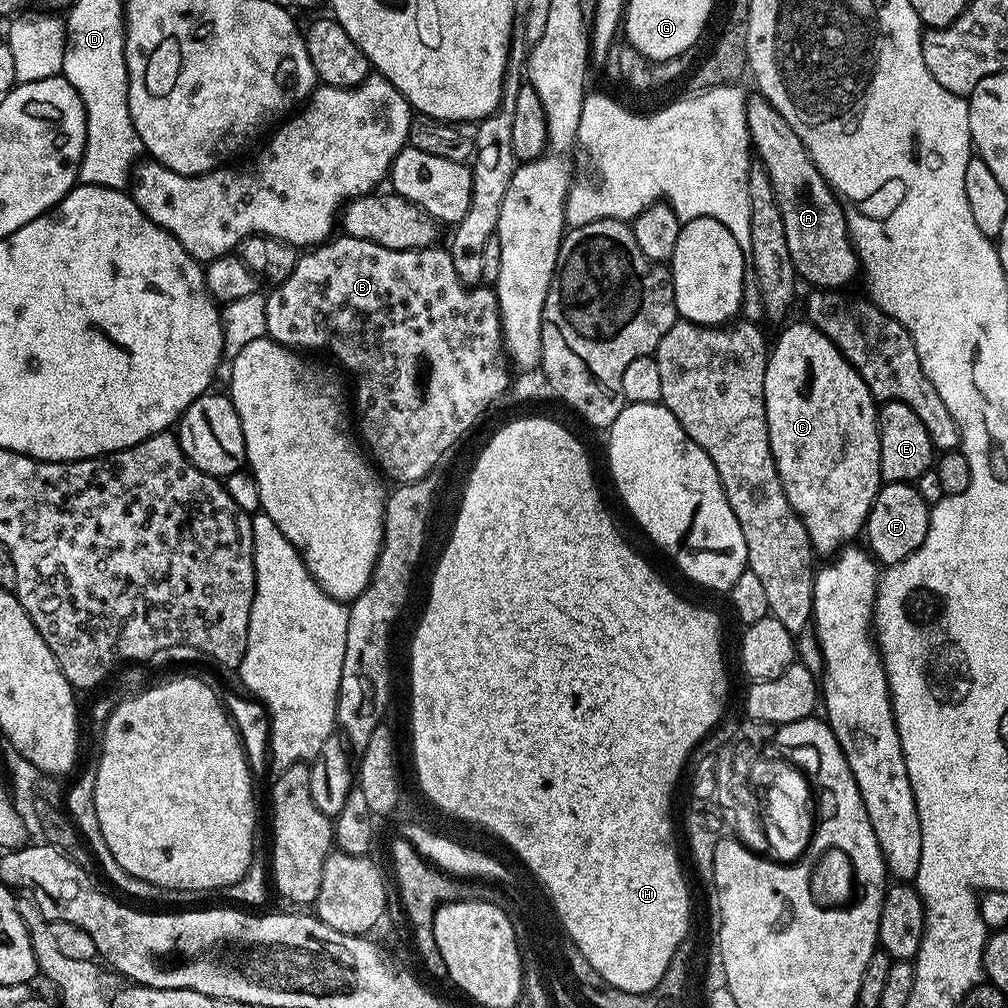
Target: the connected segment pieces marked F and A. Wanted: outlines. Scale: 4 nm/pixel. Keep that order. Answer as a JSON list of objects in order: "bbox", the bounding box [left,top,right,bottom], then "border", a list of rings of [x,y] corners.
[{"bbox":[866,483,930,566],"border":[[[915,483],[884,484],[880,493],[874,498],[872,509],[868,515],[866,525],[867,551],[884,566],[902,562],[906,558],[910,558],[910,554],[914,554],[914,550],[918,550],[918,546],[922,546],[928,533],[929,522],[930,505],[922,498]]]},{"bbox":[744,94,858,290],"border":[[[753,94],[744,101],[746,106],[746,122],[748,123],[748,139],[751,147],[760,154],[759,163],[768,172],[770,182],[774,186],[774,194],[778,202],[778,210],[782,210],[782,223],[786,225],[786,246],[790,246],[790,258],[794,262],[794,270],[801,281],[809,280],[816,290],[840,290],[858,276],[858,257],[852,247],[852,237],[848,235],[848,220],[844,216],[844,205],[839,196],[832,191],[827,180],[806,150],[802,138],[796,129],[782,118],[782,114],[766,97]]]}]

